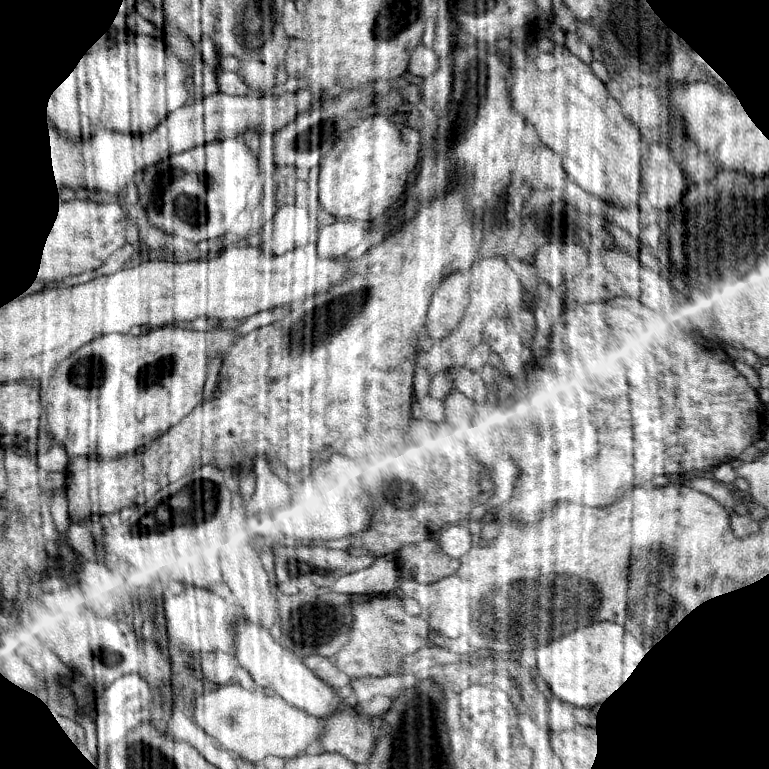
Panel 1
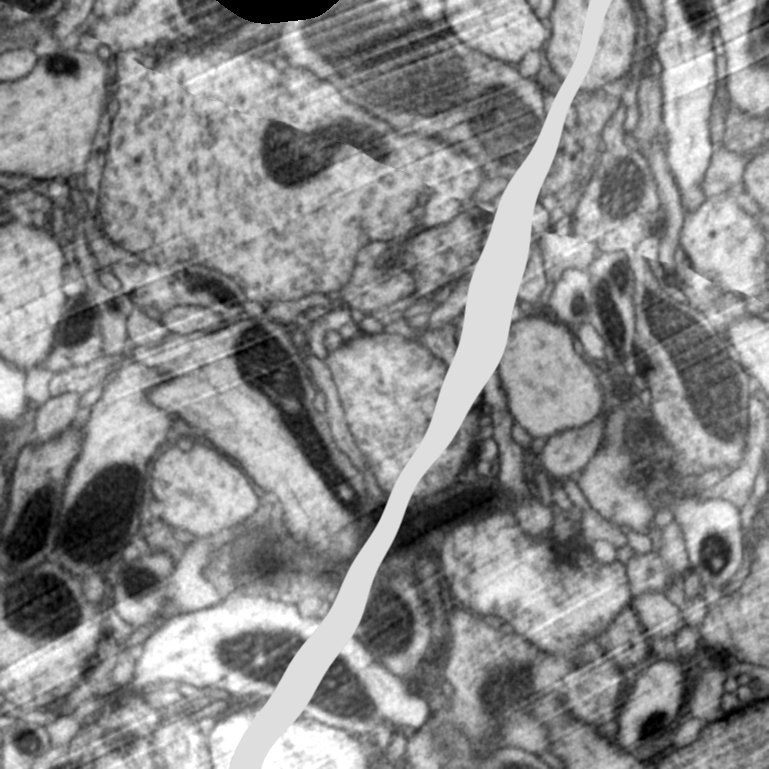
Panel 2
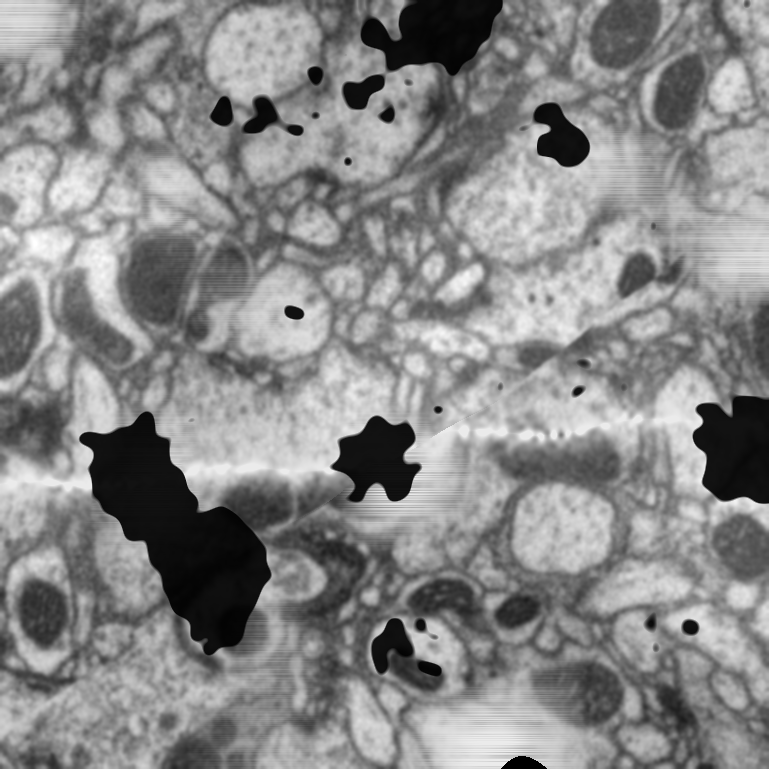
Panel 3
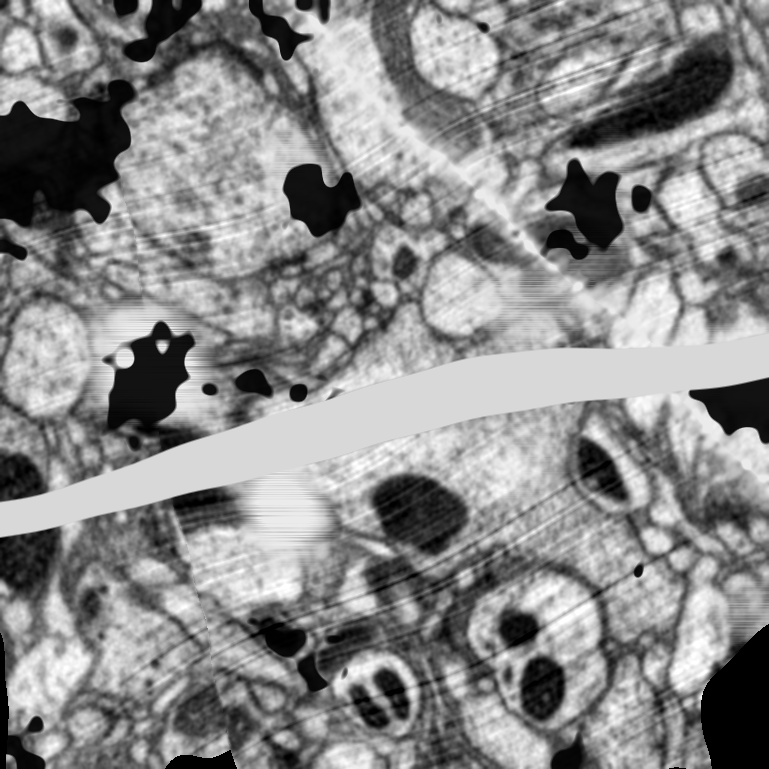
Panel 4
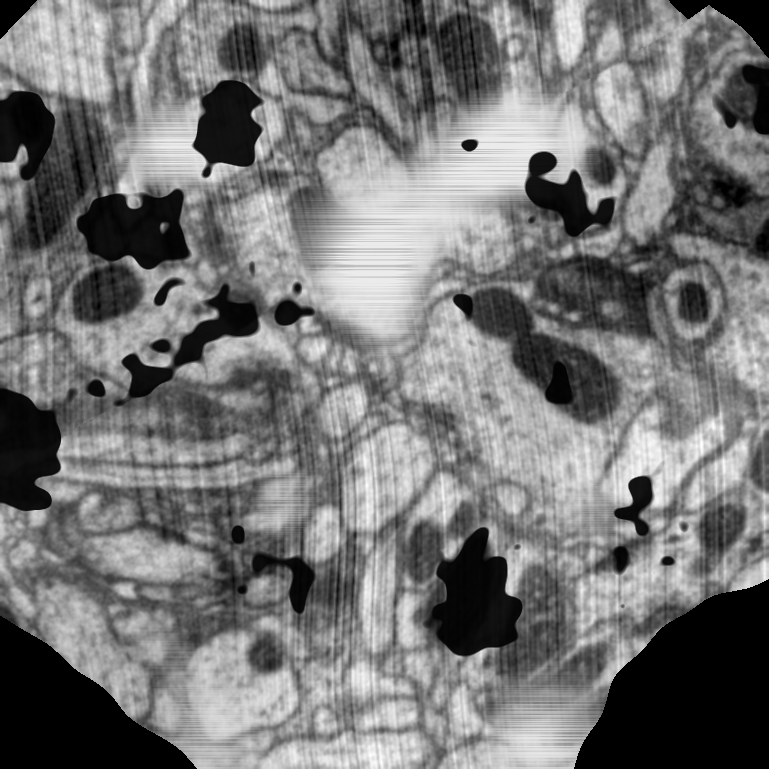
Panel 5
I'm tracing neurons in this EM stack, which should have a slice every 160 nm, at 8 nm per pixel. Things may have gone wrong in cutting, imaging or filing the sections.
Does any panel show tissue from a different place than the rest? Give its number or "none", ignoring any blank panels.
none

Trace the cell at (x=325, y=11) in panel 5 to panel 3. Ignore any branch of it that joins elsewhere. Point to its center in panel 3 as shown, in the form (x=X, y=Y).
(x=733, y=694)

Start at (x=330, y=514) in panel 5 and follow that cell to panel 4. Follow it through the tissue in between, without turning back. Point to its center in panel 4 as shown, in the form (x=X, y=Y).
(x=418, y=210)

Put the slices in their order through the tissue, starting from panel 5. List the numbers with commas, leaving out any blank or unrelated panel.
5, 3, 4, 1, 2

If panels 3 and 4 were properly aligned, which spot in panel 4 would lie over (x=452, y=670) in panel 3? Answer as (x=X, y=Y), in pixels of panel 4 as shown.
(x=359, y=704)

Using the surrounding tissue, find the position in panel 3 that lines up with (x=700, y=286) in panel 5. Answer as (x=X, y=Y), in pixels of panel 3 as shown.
(x=252, y=649)

